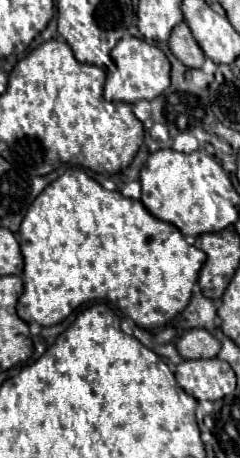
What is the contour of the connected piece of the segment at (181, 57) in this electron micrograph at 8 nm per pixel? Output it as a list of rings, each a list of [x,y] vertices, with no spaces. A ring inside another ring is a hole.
[[[186,23],[174,27],[170,41],[168,41],[168,47],[170,47],[171,53],[174,53],[174,57],[178,61],[182,61],[186,67],[202,67],[202,63],[206,61],[206,55],[202,53],[200,45],[192,37]]]

